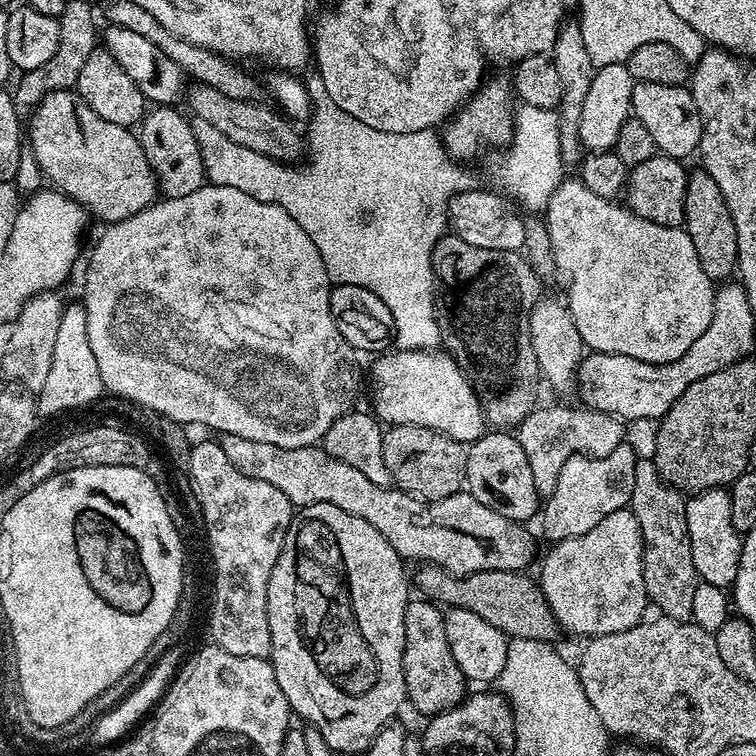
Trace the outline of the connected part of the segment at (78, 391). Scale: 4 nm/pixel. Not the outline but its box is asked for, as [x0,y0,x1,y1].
[38,303,105,417]

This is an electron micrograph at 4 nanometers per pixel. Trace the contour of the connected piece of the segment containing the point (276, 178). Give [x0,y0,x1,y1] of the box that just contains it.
[192,94,473,349]

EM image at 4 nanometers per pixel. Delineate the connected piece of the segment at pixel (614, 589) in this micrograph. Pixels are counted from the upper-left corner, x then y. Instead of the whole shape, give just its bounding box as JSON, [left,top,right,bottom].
[538,507,650,638]

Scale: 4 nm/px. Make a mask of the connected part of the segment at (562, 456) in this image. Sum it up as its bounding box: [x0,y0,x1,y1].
[518,404,625,498]

